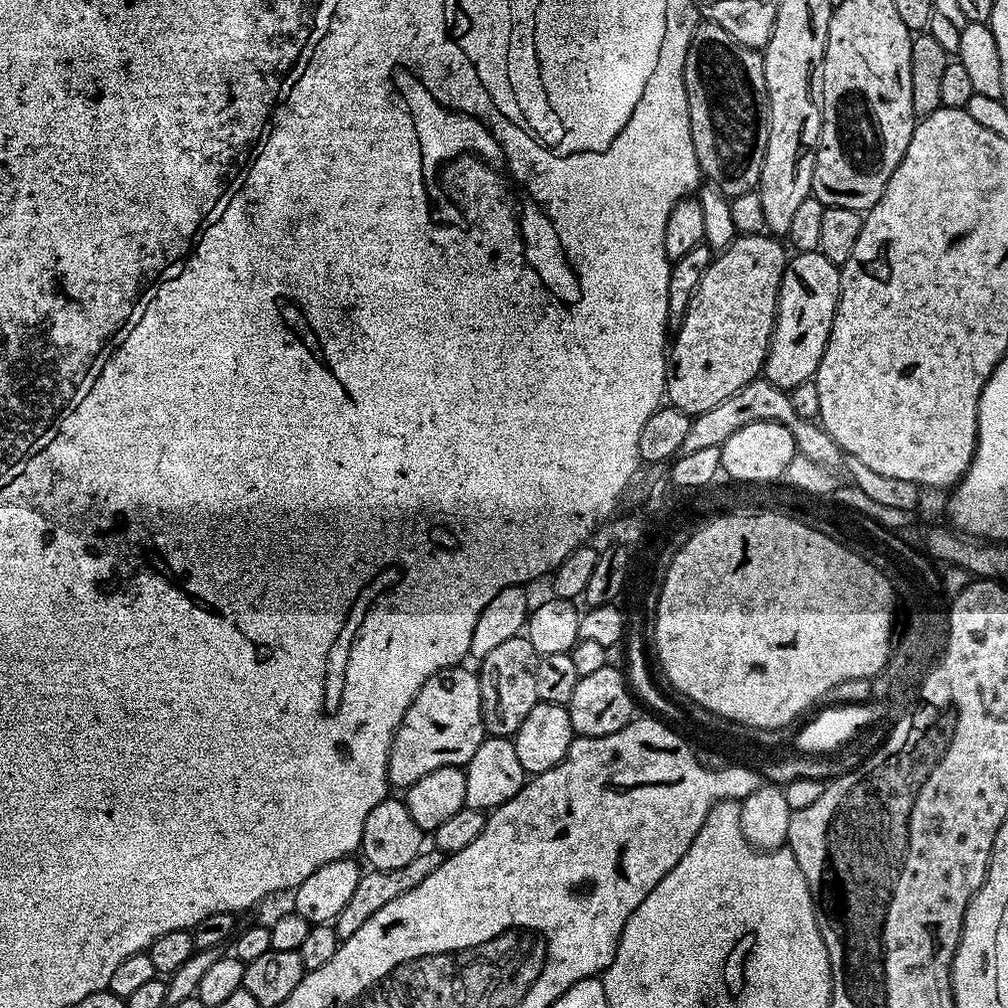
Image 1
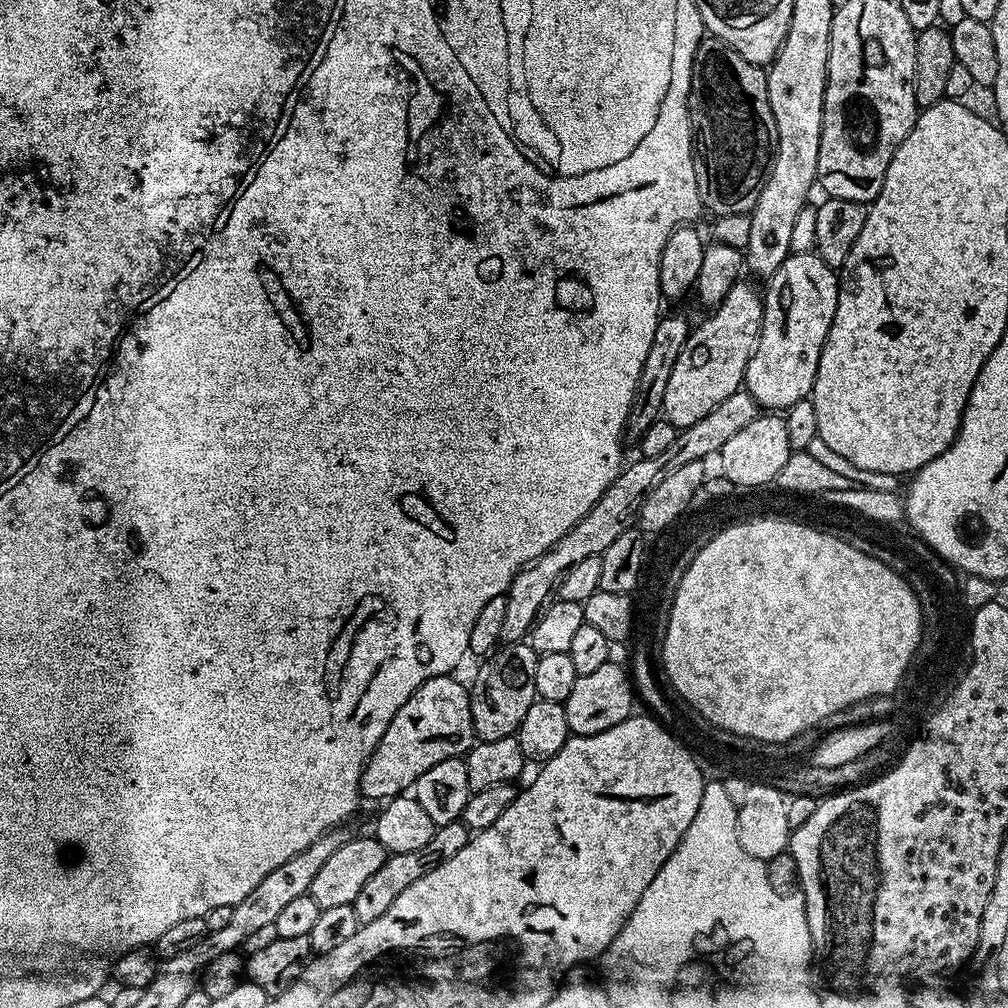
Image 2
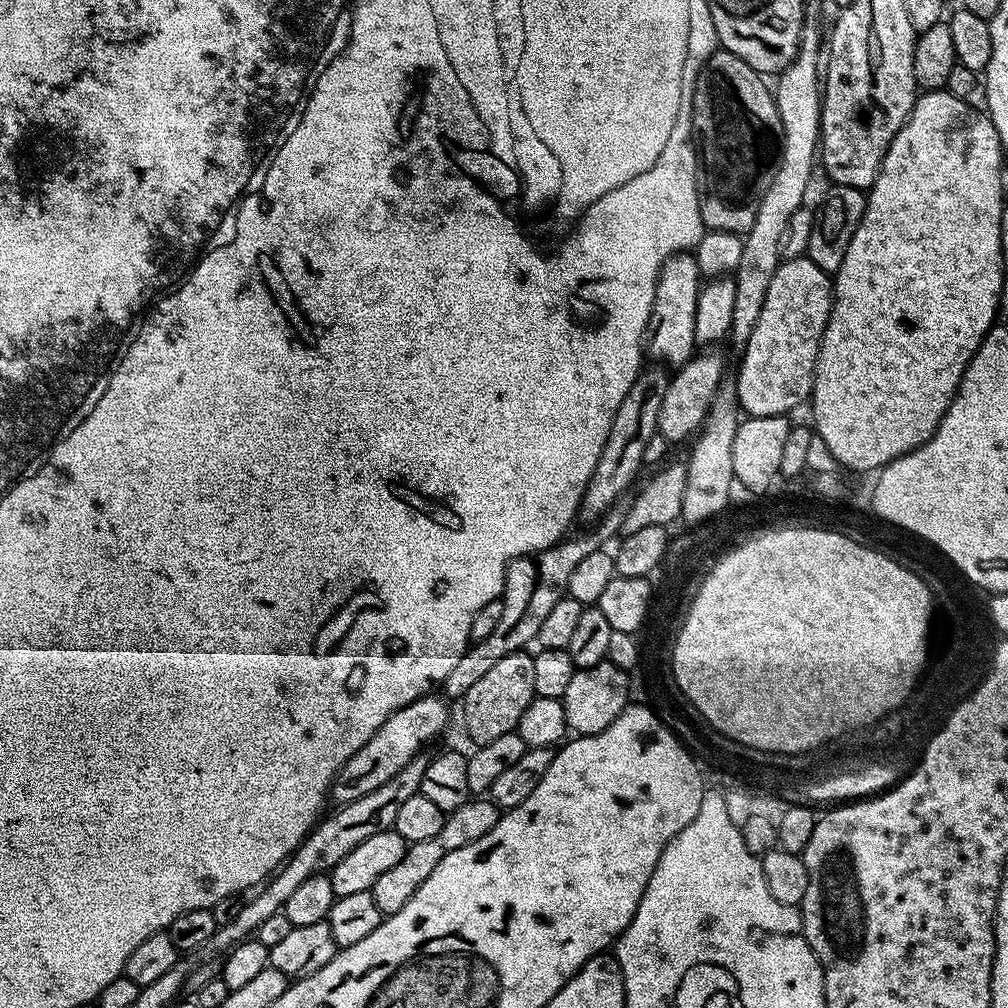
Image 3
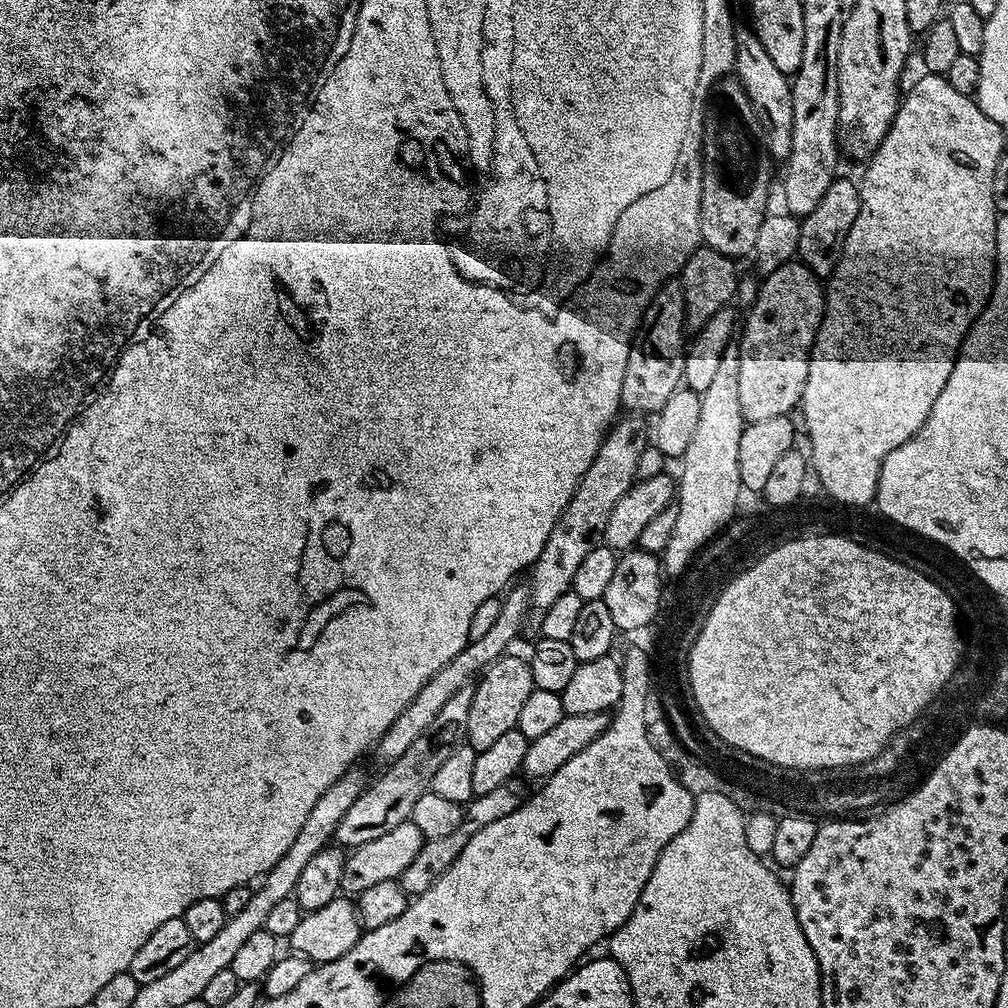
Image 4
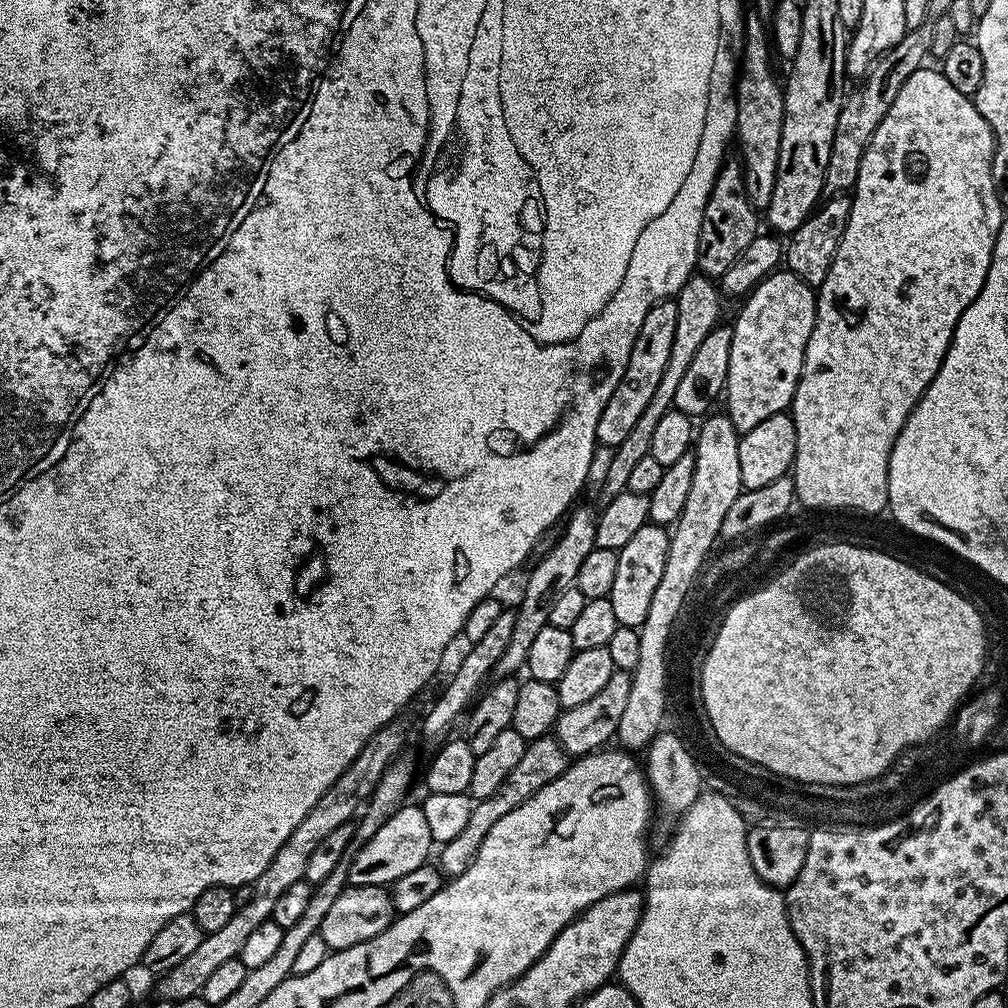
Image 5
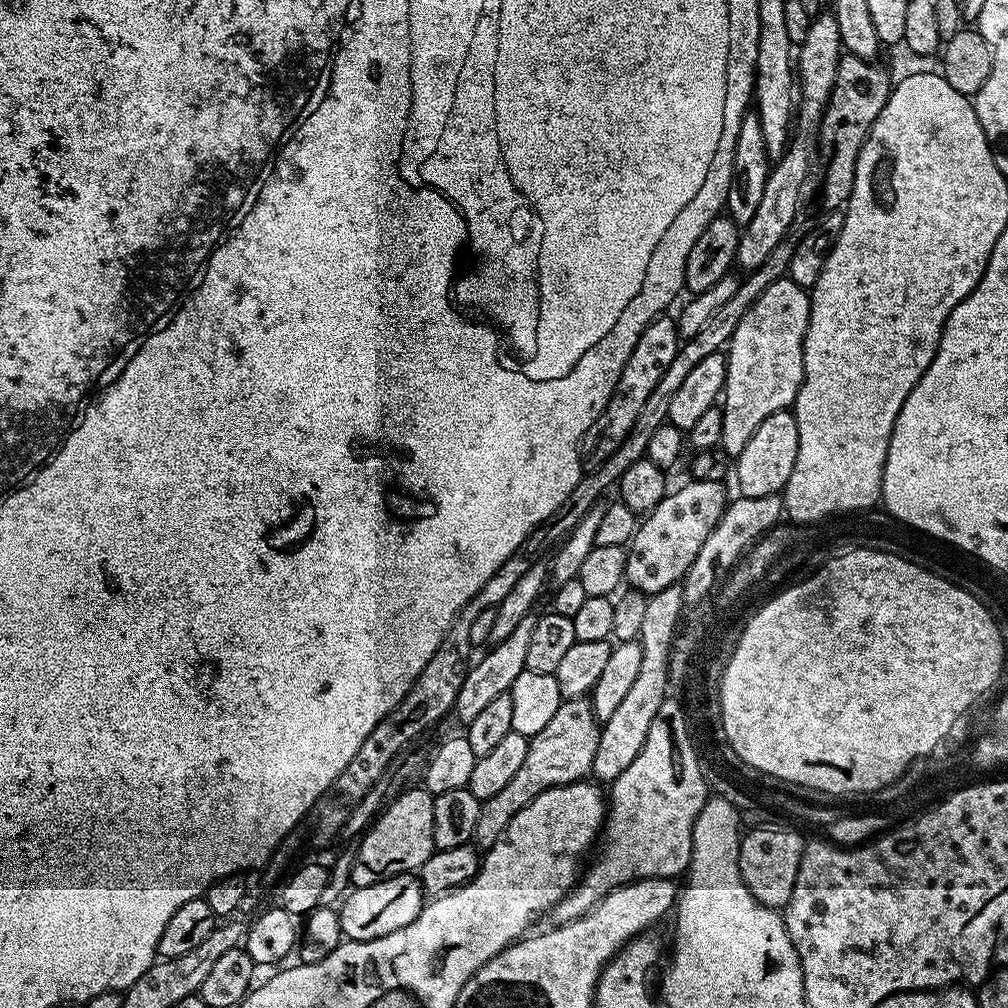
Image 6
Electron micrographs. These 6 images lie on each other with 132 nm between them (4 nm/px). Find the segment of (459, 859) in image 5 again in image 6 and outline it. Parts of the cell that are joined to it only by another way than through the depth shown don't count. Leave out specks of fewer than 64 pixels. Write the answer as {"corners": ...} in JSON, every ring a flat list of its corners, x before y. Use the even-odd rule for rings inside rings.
{"corners":[[591,699,564,700,554,713,554,718,536,736,528,741,526,759,514,773,514,778,494,798,483,801,478,814,478,826,474,826,474,843,477,849,487,850,500,841,508,823,538,794,563,784,575,784,592,771,594,750,598,750,601,725,592,709]]}

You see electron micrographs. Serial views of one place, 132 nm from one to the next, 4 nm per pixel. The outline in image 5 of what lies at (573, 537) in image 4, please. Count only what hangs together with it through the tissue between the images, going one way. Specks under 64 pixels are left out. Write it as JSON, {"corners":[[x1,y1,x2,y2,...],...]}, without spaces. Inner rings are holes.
{"corners":[[573,507,567,513,566,519,563,521,563,524,565,523,564,529,561,530,556,545,533,566,532,573,529,574,528,581,524,584,524,593,520,596,520,605,515,605,514,608,516,614,514,634,510,637,510,642,506,646,506,651,502,653,502,658,498,658,498,666,495,670,497,677,515,677,516,671,519,668,521,671,527,665,530,646,534,642,534,637,542,631,542,626,548,624,550,610,554,607,558,594,562,594,562,590,575,585,582,562,588,557,590,550,596,548,597,509,595,507,593,509,580,507]]}

